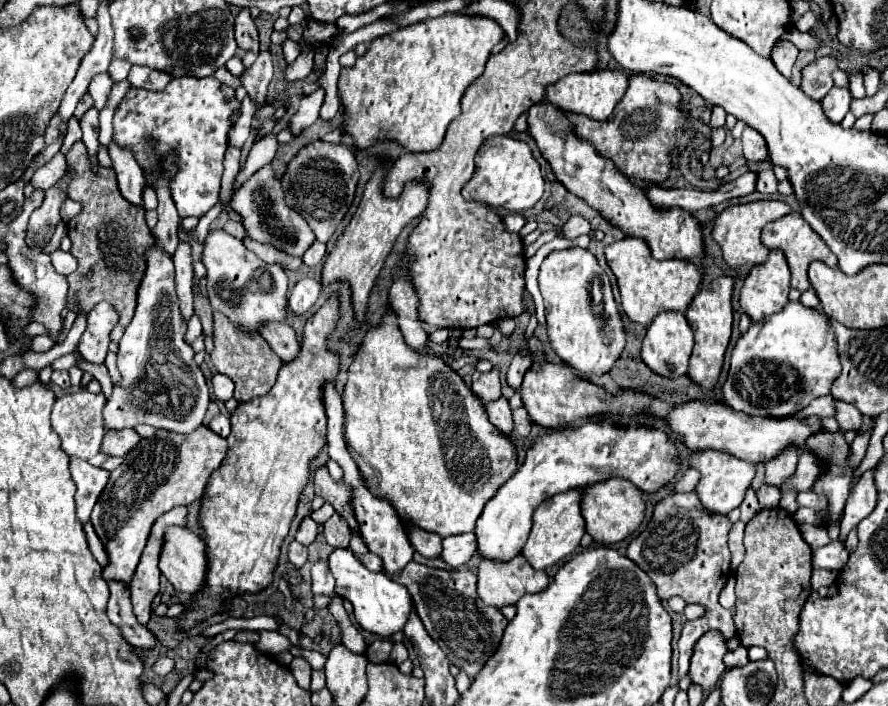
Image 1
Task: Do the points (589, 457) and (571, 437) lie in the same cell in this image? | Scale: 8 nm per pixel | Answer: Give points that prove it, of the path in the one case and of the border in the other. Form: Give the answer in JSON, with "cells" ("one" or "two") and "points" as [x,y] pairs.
{"cells":"one","points":[[589,447]]}

